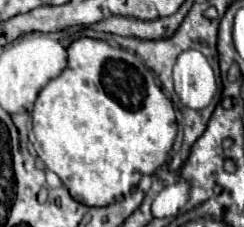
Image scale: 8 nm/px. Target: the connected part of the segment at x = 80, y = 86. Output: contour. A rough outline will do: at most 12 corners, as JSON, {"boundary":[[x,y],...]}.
{"boundary":[[84,37],[38,93],[46,167],[106,207],[166,163],[174,105]]}

